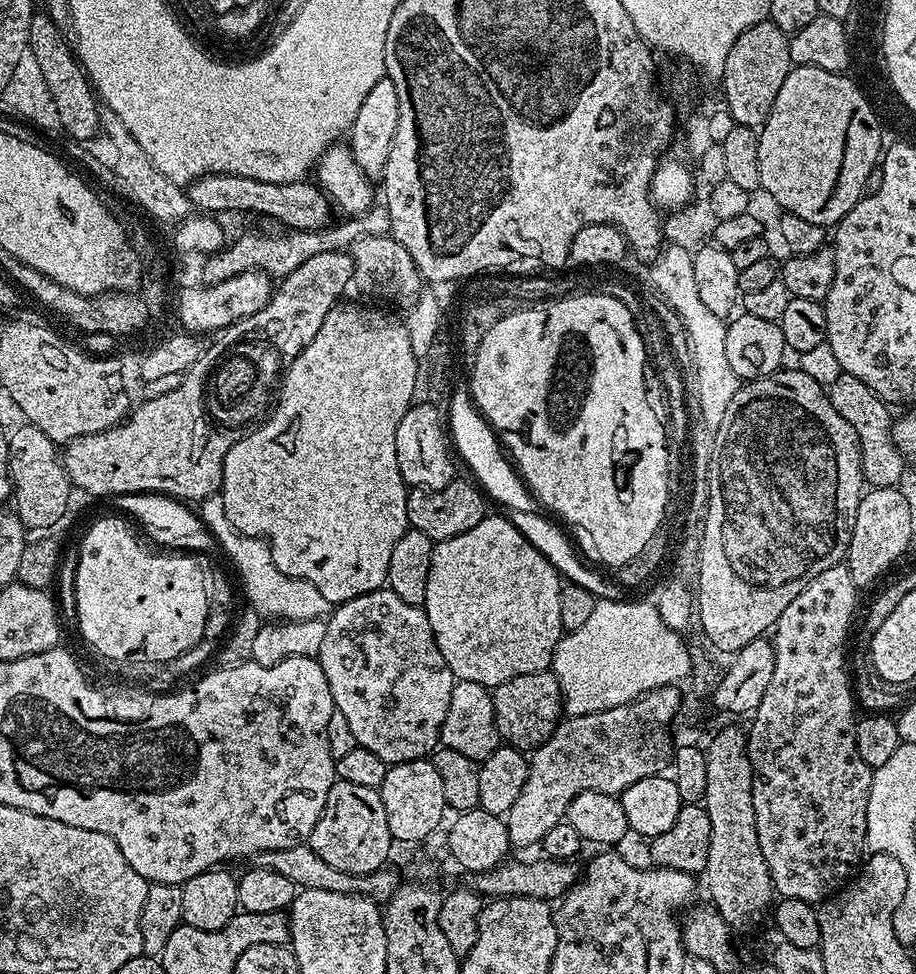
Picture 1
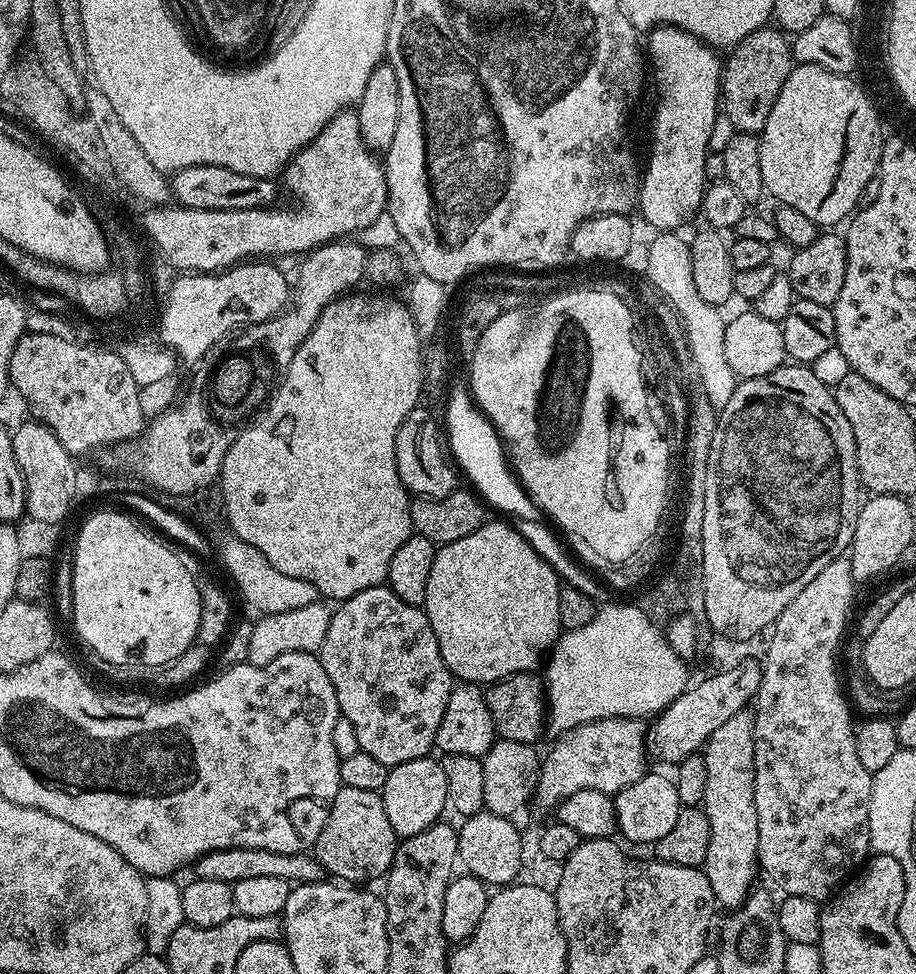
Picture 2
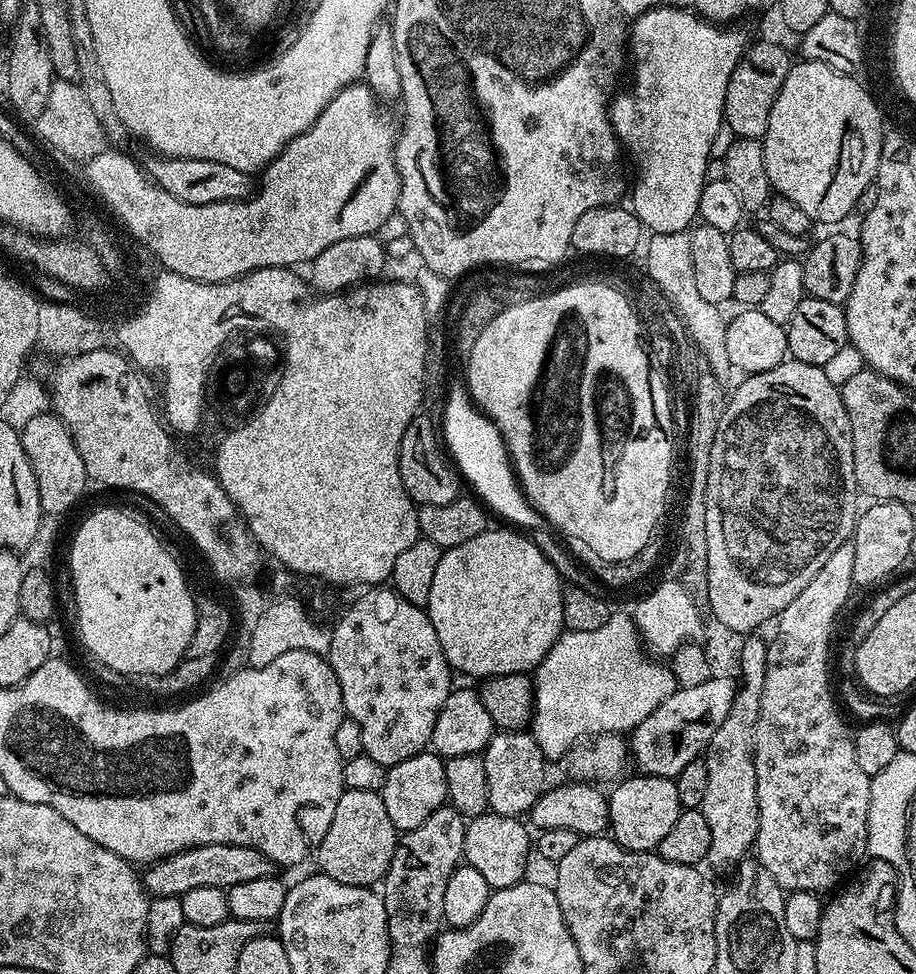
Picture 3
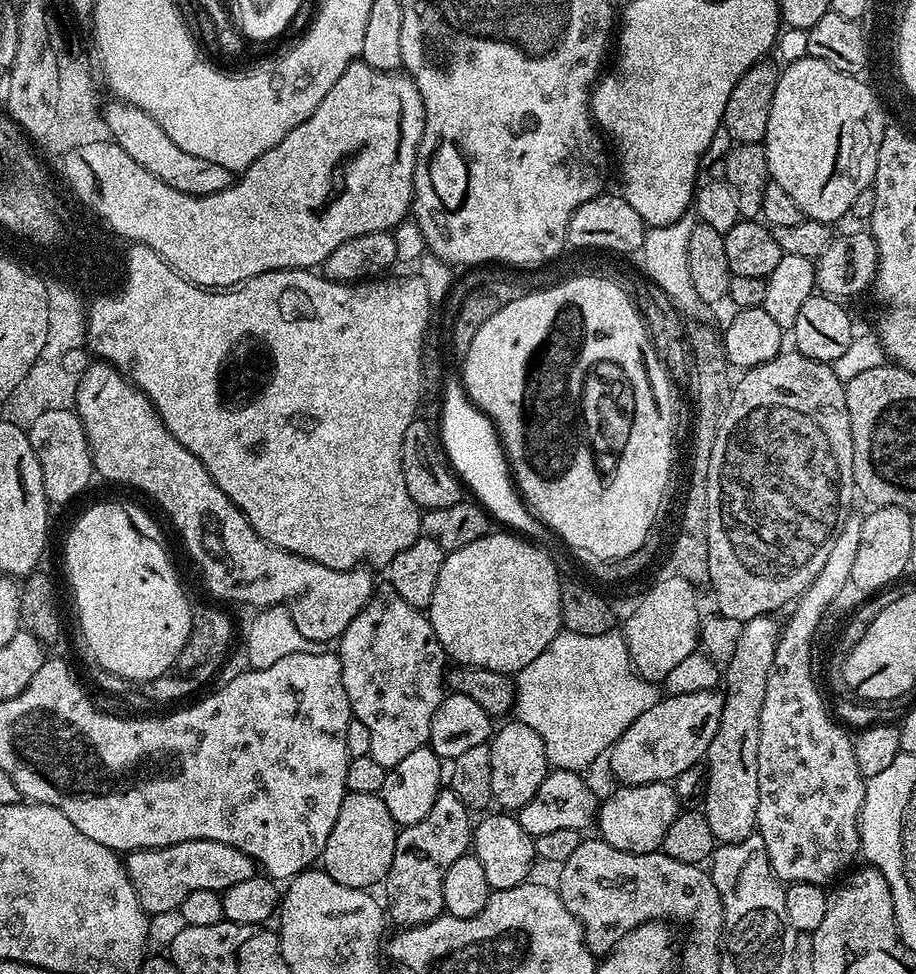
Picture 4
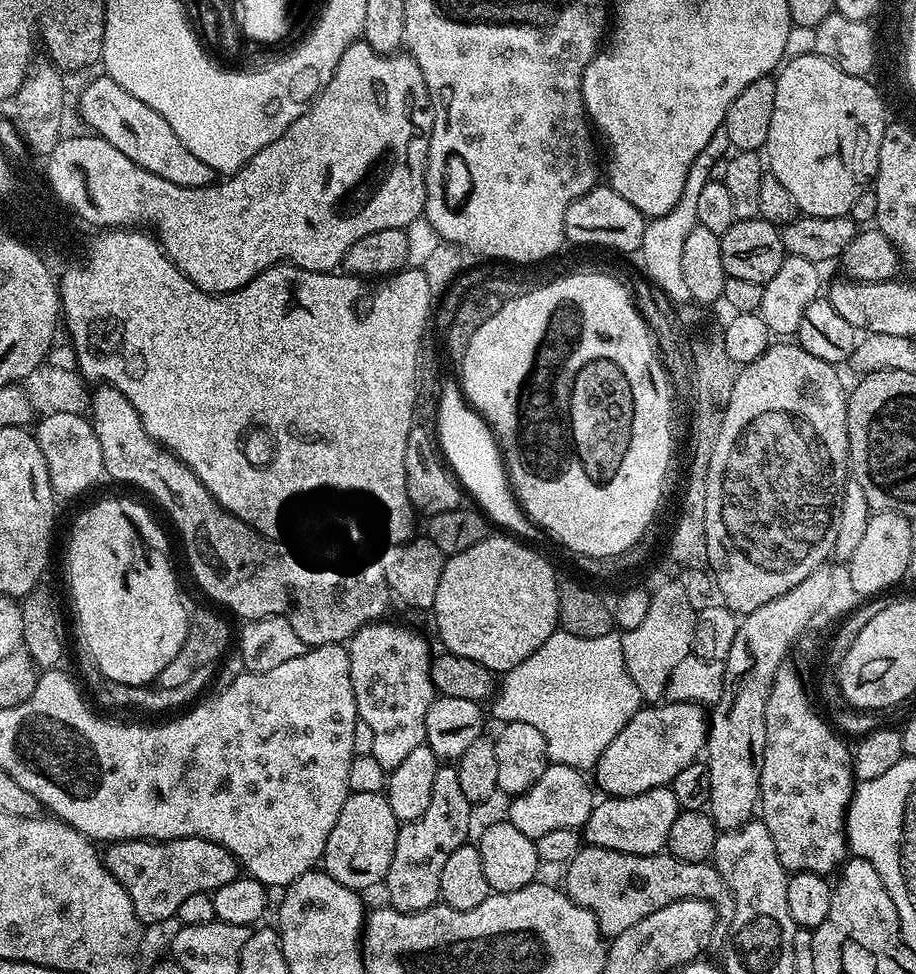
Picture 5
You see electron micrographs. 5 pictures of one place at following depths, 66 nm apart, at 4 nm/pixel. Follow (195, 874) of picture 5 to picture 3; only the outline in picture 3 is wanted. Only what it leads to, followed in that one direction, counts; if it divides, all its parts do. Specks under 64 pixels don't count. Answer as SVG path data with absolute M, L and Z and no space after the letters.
M199 844L147 865L142 872L142 883L153 897L182 897L186 894L186 890L198 890L198 886L214 886L227 890L239 886L241 882L266 878L273 875L273 872L272 860L250 846Z

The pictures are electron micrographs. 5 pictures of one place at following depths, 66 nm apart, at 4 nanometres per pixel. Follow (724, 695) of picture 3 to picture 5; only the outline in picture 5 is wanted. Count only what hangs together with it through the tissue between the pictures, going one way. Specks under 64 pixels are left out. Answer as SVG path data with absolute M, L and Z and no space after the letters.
M660 702L655 706L641 707L640 711L634 714L634 718L630 718L630 722L626 722L626 726L622 726L622 730L618 730L618 738L614 738L612 742L600 754L600 760L594 767L595 787L604 791L605 797L609 796L633 796L634 794L642 794L646 790L654 790L671 785L674 777L682 770L686 770L686 766L697 763L696 756L705 751L708 742L708 721L709 713L705 711L701 705L686 704L683 702Z

